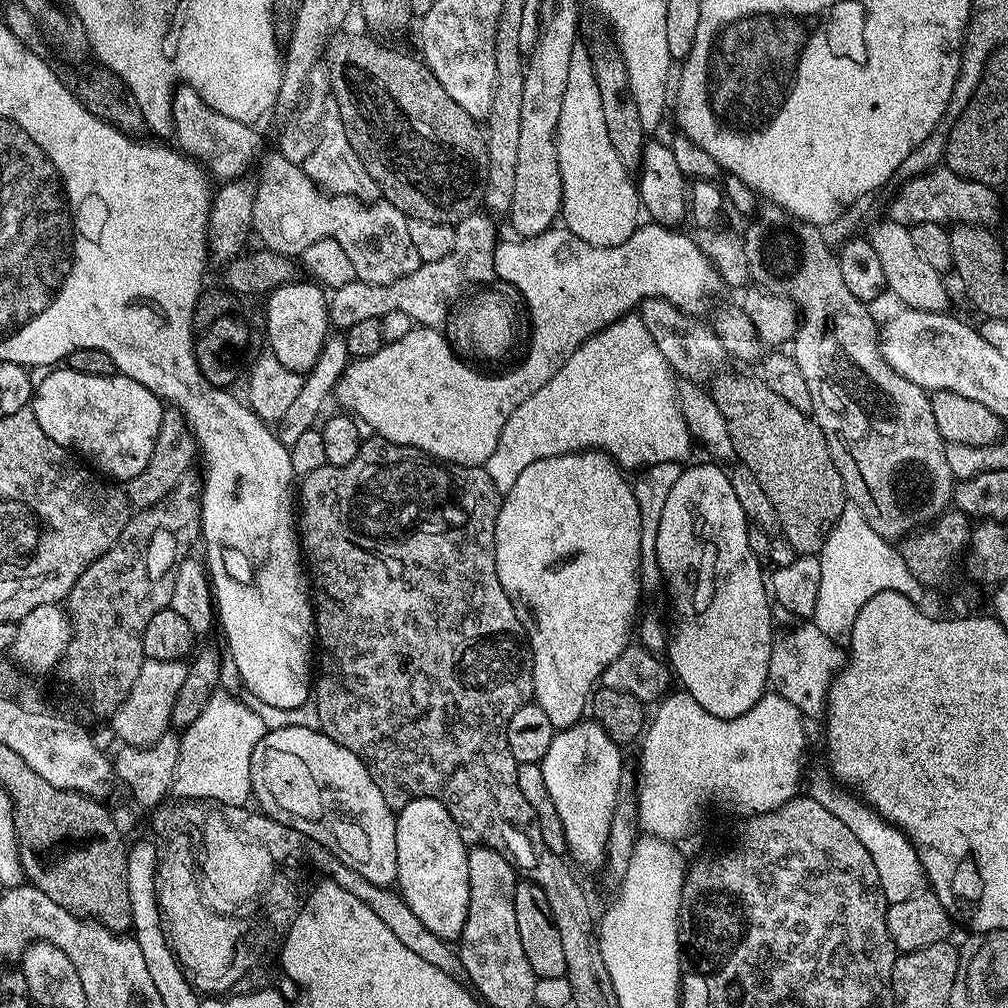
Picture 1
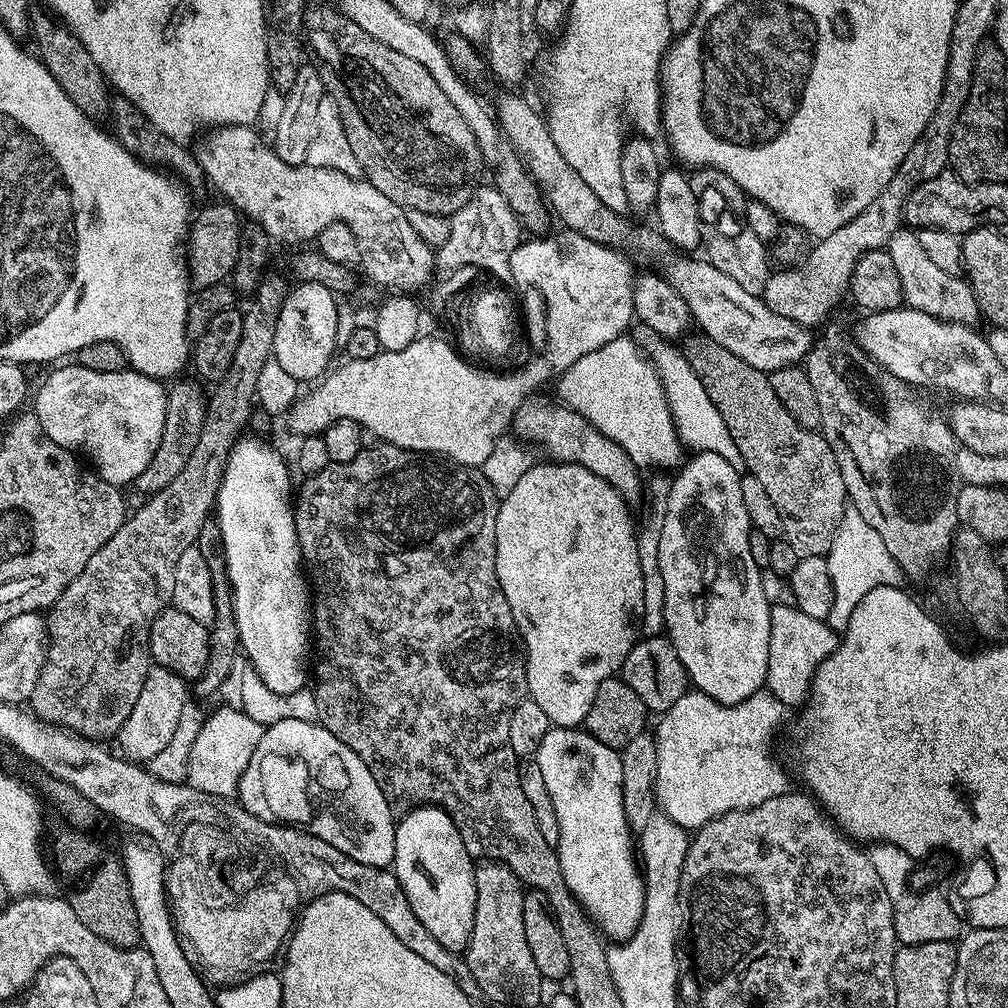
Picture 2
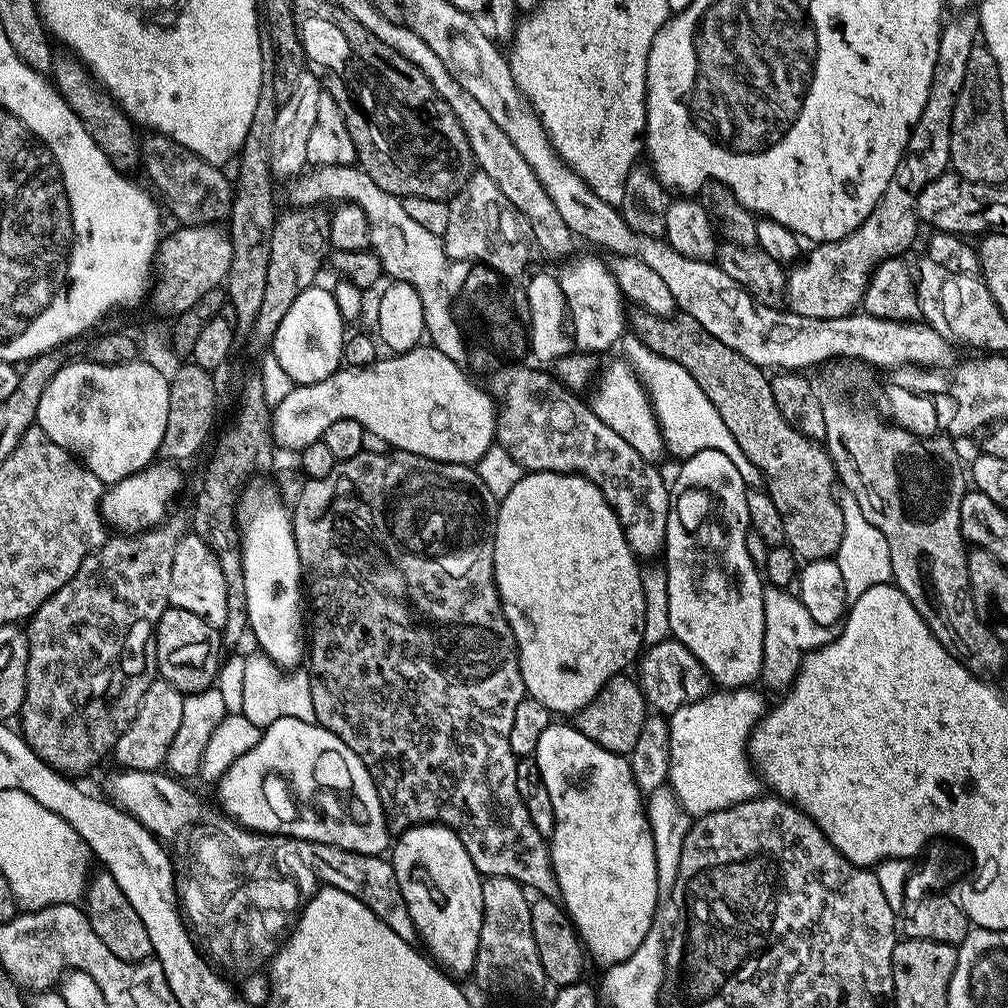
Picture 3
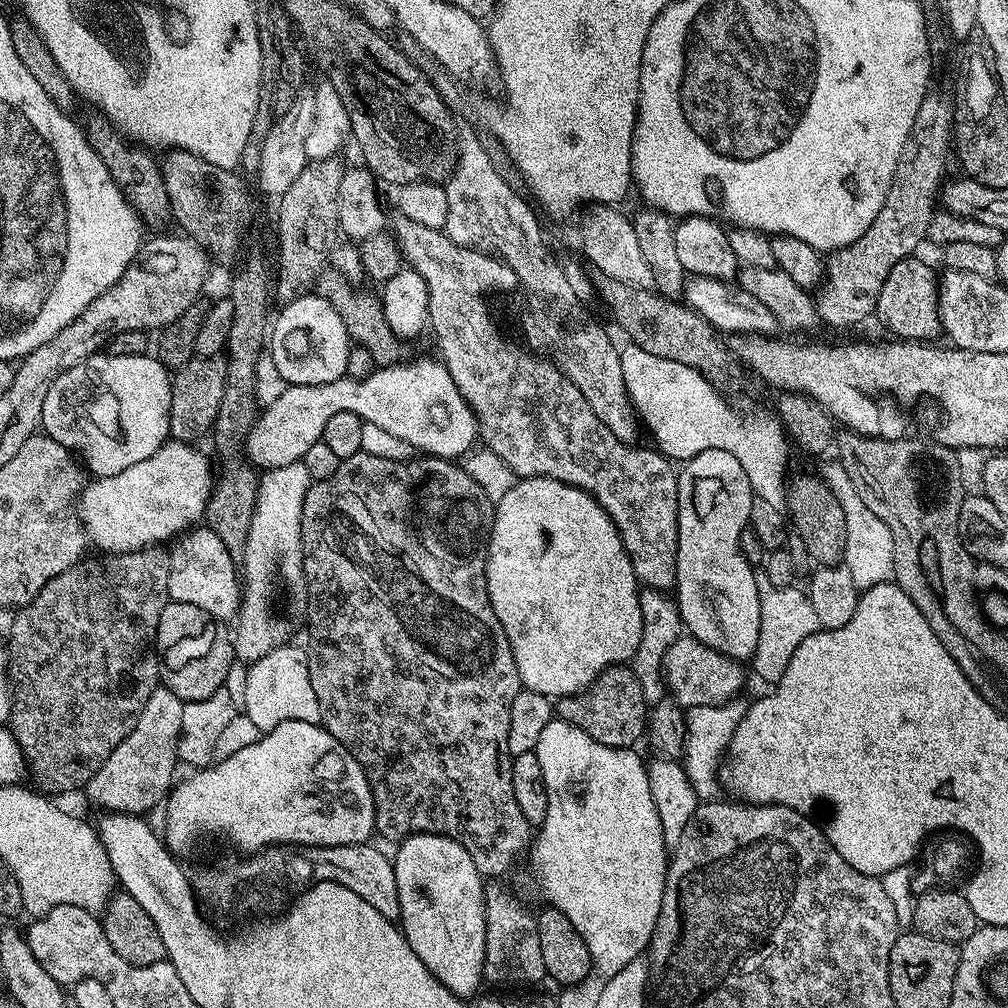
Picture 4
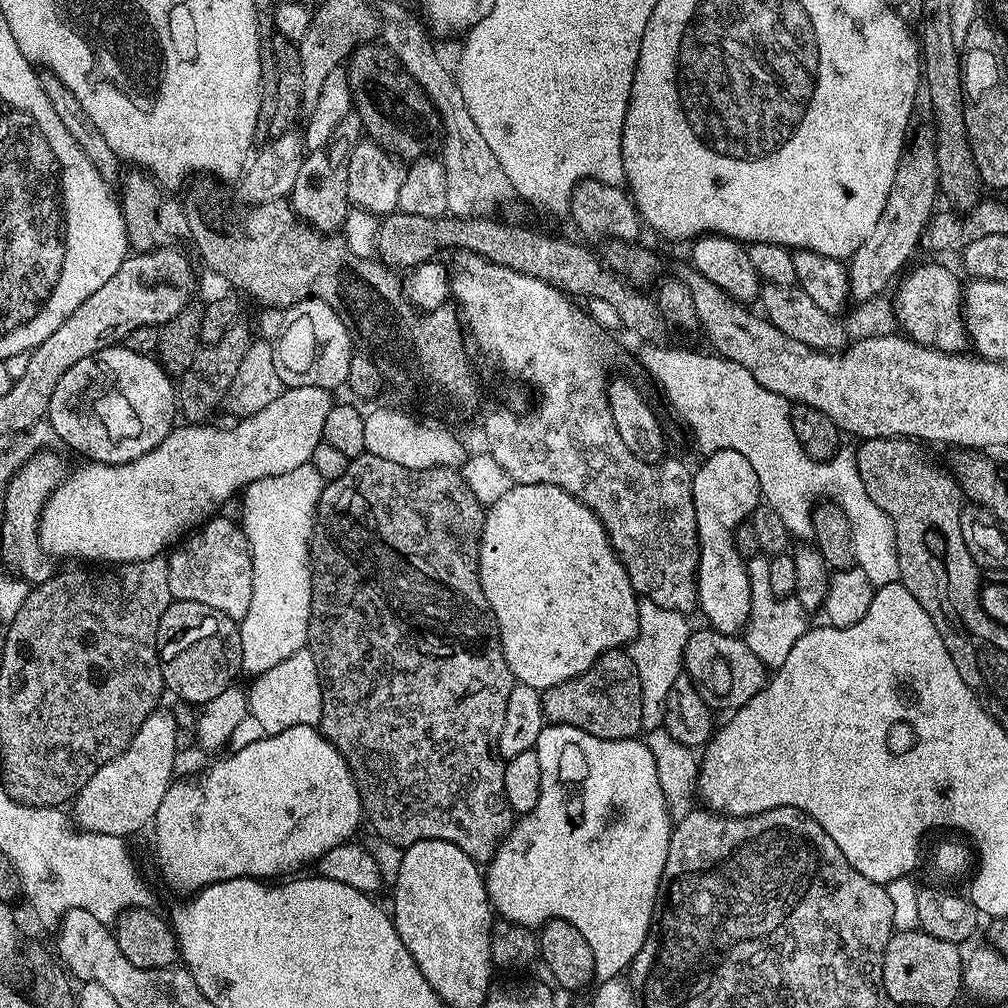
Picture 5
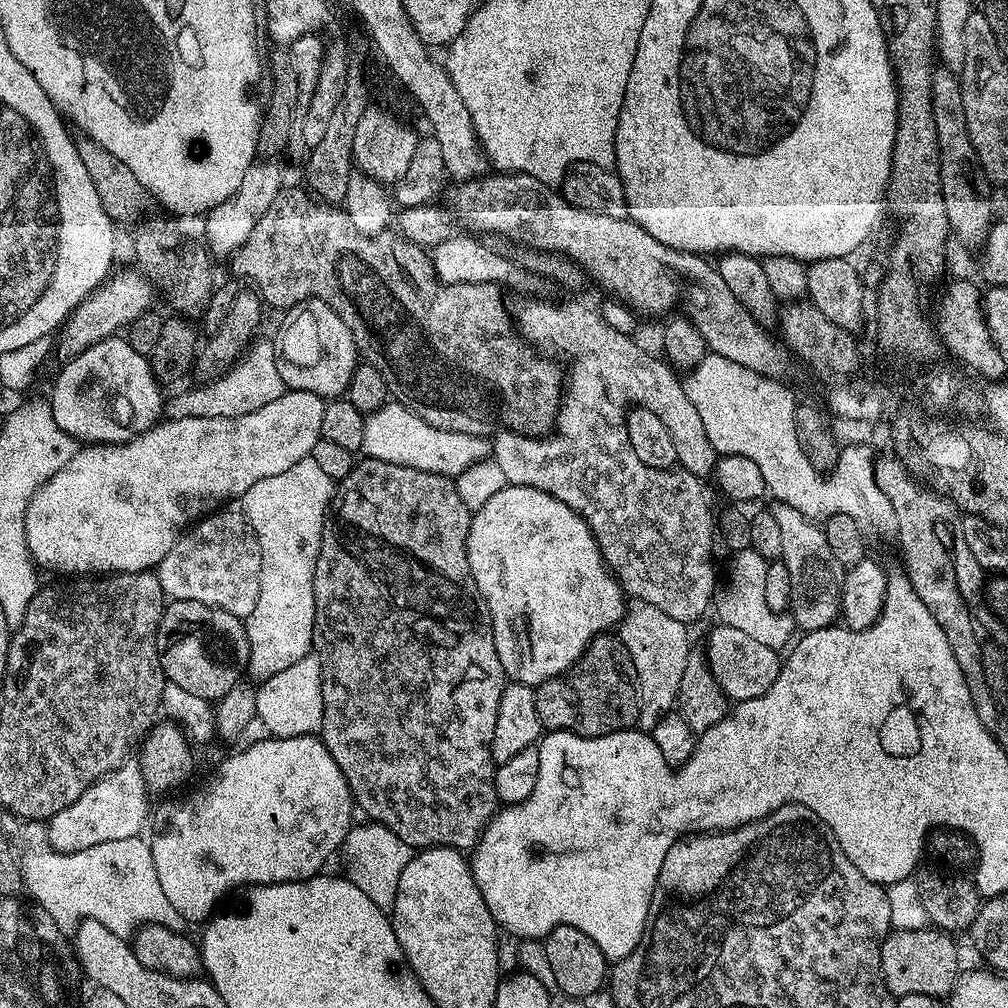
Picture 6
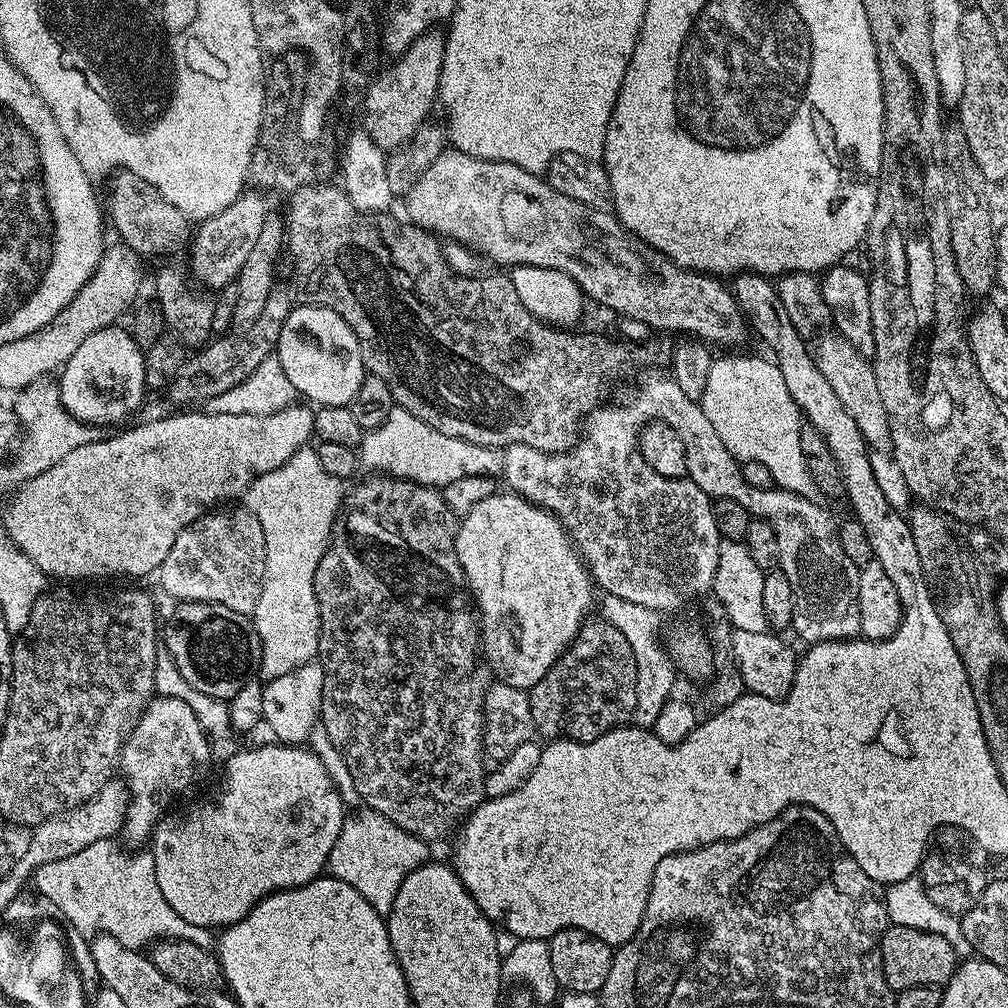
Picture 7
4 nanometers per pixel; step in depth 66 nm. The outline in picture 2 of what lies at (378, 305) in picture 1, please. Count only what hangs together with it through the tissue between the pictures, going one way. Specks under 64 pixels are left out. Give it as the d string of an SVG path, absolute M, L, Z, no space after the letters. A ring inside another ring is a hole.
M481 185L462 210L450 217L450 238L435 253L434 260L441 269L465 264L469 270L480 268L492 274L507 273L510 254L522 242L523 227L511 210L506 198L493 186Z

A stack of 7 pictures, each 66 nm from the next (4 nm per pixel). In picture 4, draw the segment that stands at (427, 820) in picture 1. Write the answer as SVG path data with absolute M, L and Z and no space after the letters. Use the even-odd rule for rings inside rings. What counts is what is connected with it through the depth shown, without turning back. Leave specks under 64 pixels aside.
M419 832L407 840L399 841L394 865L397 876L398 902L401 903L398 927L403 932L410 950L422 958L426 970L461 998L472 998L484 979L484 955L486 954L486 914L484 913L485 877L474 866L467 850L448 836L435 836Z

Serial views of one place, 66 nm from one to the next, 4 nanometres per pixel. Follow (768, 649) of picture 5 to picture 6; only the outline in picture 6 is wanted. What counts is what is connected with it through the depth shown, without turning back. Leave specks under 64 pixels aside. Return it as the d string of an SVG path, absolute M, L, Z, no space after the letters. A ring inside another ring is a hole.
M747 548L733 553L730 562L730 580L728 582L728 593L715 605L719 623L732 626L740 630L742 634L749 635L754 642L764 646L770 646L779 651L785 649L793 639L792 634L796 632L795 619L791 613L779 613L770 610L766 601L766 570L769 561L766 561L757 551Z

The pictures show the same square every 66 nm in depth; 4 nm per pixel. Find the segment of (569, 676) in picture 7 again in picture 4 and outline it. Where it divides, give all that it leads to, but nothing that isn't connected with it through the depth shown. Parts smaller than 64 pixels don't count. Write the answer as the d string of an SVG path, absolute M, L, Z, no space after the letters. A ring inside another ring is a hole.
M613 664L595 682L574 696L557 699L554 712L559 719L574 725L594 742L611 748L632 748L645 735L650 719L650 705L642 694L642 682L631 667Z

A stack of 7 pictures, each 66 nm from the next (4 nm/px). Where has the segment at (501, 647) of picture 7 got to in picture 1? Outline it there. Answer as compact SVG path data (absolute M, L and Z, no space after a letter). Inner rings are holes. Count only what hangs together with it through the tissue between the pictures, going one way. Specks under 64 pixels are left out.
M585 450L563 452L554 458L542 458L522 470L518 482L509 492L503 493L498 522L496 523L496 565L498 578L502 582L502 590L510 598L514 610L528 635L528 645L532 647L532 694L534 702L542 706L550 722L557 730L569 728L585 719L590 697L597 687L600 675L629 647L634 636L634 625L637 623L636 607L640 604L642 589L640 587L640 547L642 546L642 514L638 512L638 498L634 498L634 490L628 477L616 462L604 450Z

